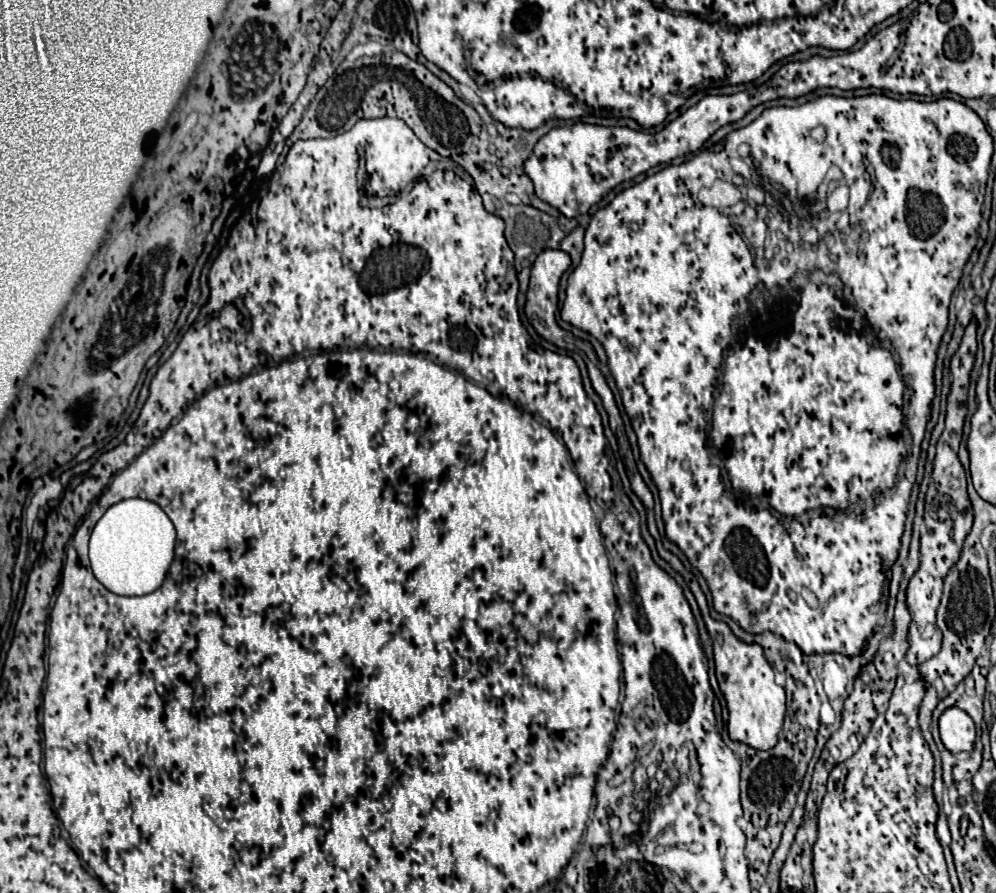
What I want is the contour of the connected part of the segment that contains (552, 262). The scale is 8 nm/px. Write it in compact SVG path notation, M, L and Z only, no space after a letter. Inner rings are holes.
M542 252L534 266L532 266L532 274L530 274L530 288L528 288L528 294L526 294L526 316L530 320L530 324L534 326L534 330L546 338L548 342L556 344L556 346L562 346L562 340L564 340L564 330L556 324L556 310L558 310L558 284L560 284L560 276L568 270L571 265L571 258L566 252Z

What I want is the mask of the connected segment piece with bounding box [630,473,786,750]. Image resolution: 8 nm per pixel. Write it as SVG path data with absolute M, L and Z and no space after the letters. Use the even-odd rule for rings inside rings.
M640 474L630 476L631 489L642 501L647 511L648 531L655 540L657 551L661 558L667 561L671 567L680 573L686 582L692 588L692 594L696 596L696 602L702 610L702 618L706 622L706 628L714 640L714 664L716 664L716 678L720 684L720 690L726 698L726 706L730 712L730 720L728 720L728 734L732 740L744 742L752 748L758 750L770 750L776 746L778 742L778 732L782 728L782 720L784 720L784 712L786 712L786 694L784 688L778 686L775 680L775 673L772 666L768 664L764 650L760 648L760 644L746 644L740 638L734 636L734 632L724 624L714 620L708 614L708 604L706 604L706 596L700 590L698 580L686 570L681 561L670 551L663 548L662 538L657 529L654 514L653 495Z

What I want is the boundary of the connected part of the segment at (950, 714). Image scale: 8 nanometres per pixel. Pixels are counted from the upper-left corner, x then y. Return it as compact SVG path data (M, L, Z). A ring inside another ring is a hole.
M946 708L938 720L940 738L944 746L954 754L960 750L972 750L976 740L974 720L960 708Z

